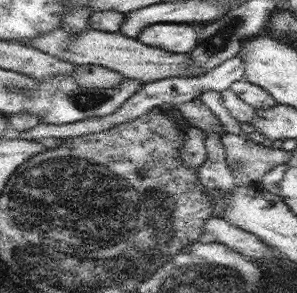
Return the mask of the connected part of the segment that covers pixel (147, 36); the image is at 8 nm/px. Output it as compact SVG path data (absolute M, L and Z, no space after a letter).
M153 23L143 27L135 39L167 53L191 53L199 43L193 25L195 23Z

